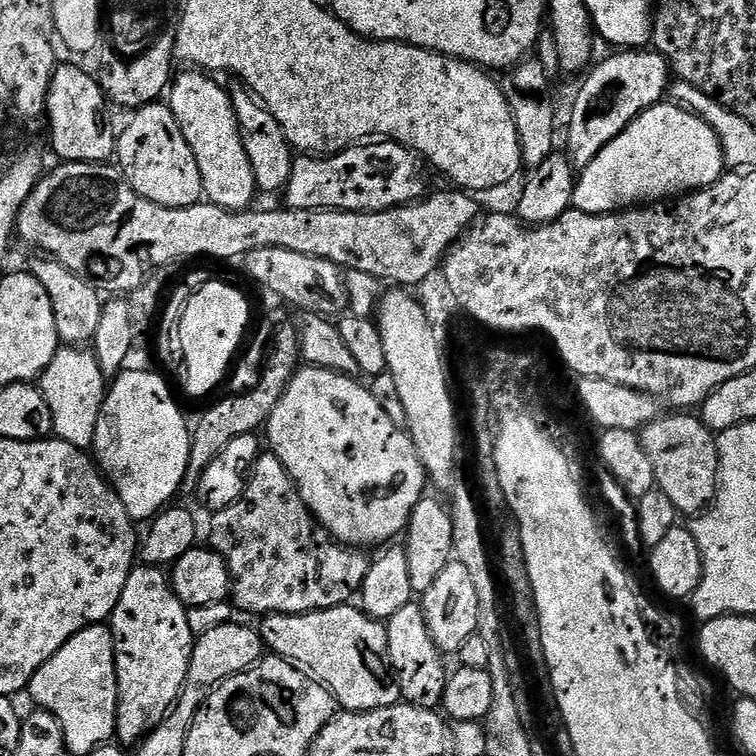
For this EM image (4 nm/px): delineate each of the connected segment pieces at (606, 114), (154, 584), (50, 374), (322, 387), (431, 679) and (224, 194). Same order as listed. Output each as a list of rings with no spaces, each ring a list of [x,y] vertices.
[[[616,50],[613,53],[613,56],[606,57],[592,73],[589,71],[583,77],[583,79],[585,78],[584,85],[577,90],[576,101],[572,104],[572,117],[568,120],[566,155],[572,161],[573,169],[576,170],[583,170],[586,166],[590,166],[590,162],[594,162],[594,158],[598,158],[600,151],[606,146],[610,146],[610,142],[614,142],[614,138],[618,138],[618,134],[622,134],[622,130],[626,130],[626,126],[630,126],[630,122],[634,122],[634,118],[638,118],[646,109],[653,108],[654,105],[665,99],[664,91],[668,88],[670,69],[668,61],[659,52],[655,50]]]
[[[133,567],[110,617],[118,682],[115,739],[121,740],[121,745],[139,745],[175,708],[186,682],[194,643],[187,614],[163,567]]]
[[[80,346],[61,347],[50,366],[41,374],[38,387],[46,398],[46,406],[50,406],[53,433],[59,439],[70,442],[70,446],[91,449],[98,426],[98,414],[106,395],[106,378],[95,355]]]
[[[311,366],[301,367],[297,371],[296,377],[288,384],[287,390],[282,394],[278,406],[274,406],[274,414],[268,419],[266,425],[268,440],[266,436],[266,444],[267,447],[268,444],[272,447],[269,448],[271,455],[276,456],[282,462],[282,466],[286,466],[290,478],[296,484],[302,502],[306,502],[306,506],[315,514],[316,521],[330,533],[333,540],[345,546],[368,546],[364,544],[382,544],[381,546],[384,546],[392,540],[390,539],[391,536],[398,535],[397,537],[399,537],[407,529],[408,519],[412,517],[414,506],[418,506],[418,502],[425,495],[426,473],[418,458],[411,436],[405,429],[394,426],[390,418],[386,416],[386,411],[382,410],[382,406],[375,401],[369,389],[364,384],[363,386],[360,385],[360,382],[359,379],[343,376],[341,372],[331,372],[325,368]]]
[[[416,602],[402,606],[398,614],[386,621],[386,627],[392,673],[396,675],[396,684],[400,688],[403,703],[419,708],[439,709],[450,672],[449,669],[444,669],[445,657],[430,638],[430,630],[424,621],[423,607]]]
[[[184,70],[188,72],[177,71],[170,85],[170,91],[166,96],[166,103],[172,109],[174,118],[178,122],[178,126],[182,126],[182,138],[186,138],[186,146],[190,146],[190,151],[194,154],[194,162],[198,162],[198,174],[202,174],[202,186],[204,187],[204,196],[207,203],[216,204],[219,208],[225,208],[231,212],[243,212],[253,207],[252,199],[258,196],[256,179],[254,178],[254,170],[250,170],[250,158],[246,158],[246,146],[242,146],[242,134],[238,130],[238,118],[234,114],[234,106],[232,105],[232,96],[227,92],[222,85],[219,84],[219,79],[213,78],[207,71],[204,70]]]

